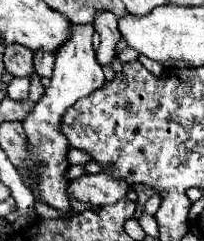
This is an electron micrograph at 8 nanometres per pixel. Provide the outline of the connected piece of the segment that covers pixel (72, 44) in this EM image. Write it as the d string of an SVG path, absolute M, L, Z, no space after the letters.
M71 23L71 37L63 43L63 47L57 49L55 53L55 69L53 69L53 77L51 77L51 85L45 89L43 99L37 101L35 109L29 113L29 117L23 121L27 139L33 143L31 153L33 153L33 161L41 163L41 197L47 205L51 205L53 209L57 209L63 217L73 217L73 209L71 209L71 201L67 199L67 177L65 171L69 167L67 163L67 139L63 137L63 133L59 131L59 121L61 115L67 107L71 107L77 99L87 97L89 93L93 93L95 89L99 89L105 83L105 75L101 65L97 65L95 59L95 51L93 51L93 25L85 23L85 25L75 25Z

